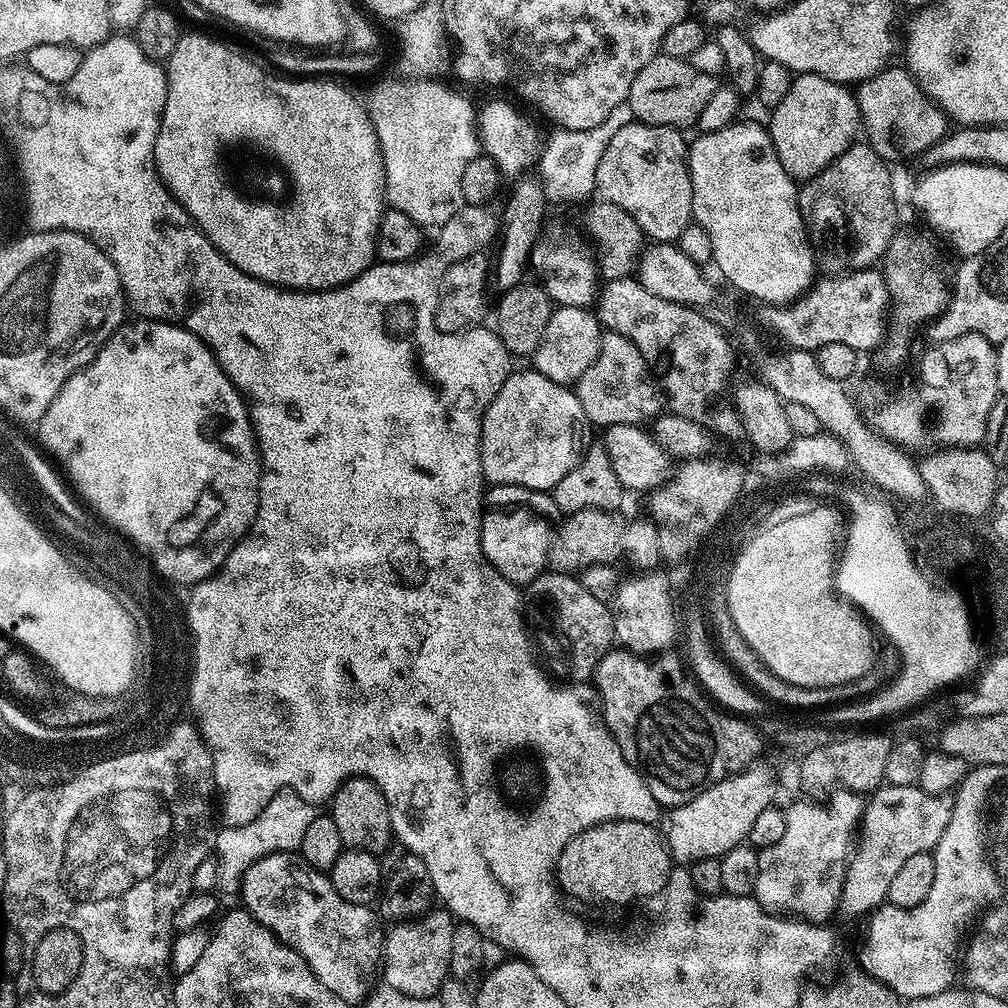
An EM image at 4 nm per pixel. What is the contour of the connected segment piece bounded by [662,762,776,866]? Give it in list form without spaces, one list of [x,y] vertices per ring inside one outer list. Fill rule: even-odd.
[[[761,762],[753,763],[742,772],[728,776],[722,782],[702,790],[698,798],[667,813],[668,825],[663,825],[662,835],[668,845],[668,853],[680,866],[690,866],[702,858],[719,858],[745,843],[750,826],[762,814],[773,807],[776,796],[776,776]]]

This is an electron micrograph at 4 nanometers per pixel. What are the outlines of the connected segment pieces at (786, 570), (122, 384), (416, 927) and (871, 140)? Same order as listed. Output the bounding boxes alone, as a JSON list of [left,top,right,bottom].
[[726,509,878,683],[38,318,261,582],[382,910,456,998],[855,66,950,162]]

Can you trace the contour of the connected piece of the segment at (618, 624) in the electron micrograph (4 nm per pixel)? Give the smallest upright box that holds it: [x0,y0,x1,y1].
[610,570,672,654]

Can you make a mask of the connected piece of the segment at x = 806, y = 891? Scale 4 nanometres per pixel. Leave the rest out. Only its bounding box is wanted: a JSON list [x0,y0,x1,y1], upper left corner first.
[754,790,865,925]

